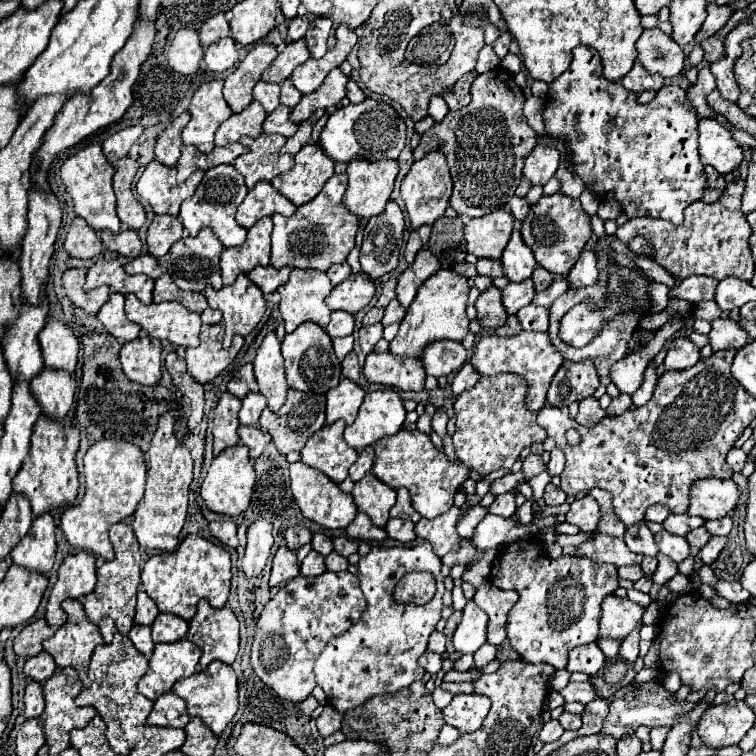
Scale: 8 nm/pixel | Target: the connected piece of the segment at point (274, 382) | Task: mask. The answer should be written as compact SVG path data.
M274 332L266 334L266 338L262 340L262 346L256 352L254 376L258 382L260 394L264 394L268 400L268 408L280 410L286 400L288 384L284 378L284 360L280 354L280 342Z

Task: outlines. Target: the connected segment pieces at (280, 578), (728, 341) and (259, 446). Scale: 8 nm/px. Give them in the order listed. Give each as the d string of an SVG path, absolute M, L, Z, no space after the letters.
M280 546L274 554L270 586L282 586L282 584L290 582L292 578L296 578L298 574L300 574L300 564L296 560L296 554L290 548Z
M718 318L712 322L712 330L708 338L710 338L710 346L714 352L728 350L728 348L738 350L744 344L748 344L748 334L736 322L724 320L724 318Z
M240 426L238 428L240 442L250 448L250 458L258 458L266 444L270 442L268 432L262 432L258 426Z

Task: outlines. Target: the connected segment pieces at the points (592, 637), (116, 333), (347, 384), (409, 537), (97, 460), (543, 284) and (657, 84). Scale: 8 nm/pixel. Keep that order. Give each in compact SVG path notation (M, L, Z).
M530 538L530 540L518 540L498 550L492 562L490 582L502 590L516 590L520 596L518 602L508 612L506 630L510 646L522 656L522 660L530 664L546 662L554 668L564 668L568 662L568 650L598 640L600 604L604 596L614 594L614 590L618 588L618 574L616 566L594 562L590 558L576 558L566 554L562 554L560 558L552 558L540 540Z
M110 294L108 302L98 312L98 320L104 324L108 334L118 338L120 342L130 342L140 336L140 326L126 320L124 316L124 296L122 294Z
M342 378L340 384L326 392L326 424L344 420L352 424L358 416L358 408L364 400L364 390L348 378Z
M390 518L388 524L386 524L386 532L392 540L398 540L402 544L410 544L410 542L416 540L414 522L408 522L408 520L402 520L402 518Z
M98 440L84 456L84 498L78 504L68 506L60 518L66 540L80 550L112 560L114 550L108 540L108 528L134 514L144 496L144 484L146 462L140 448L124 440Z
M536 266L536 272L532 272L530 278L532 278L532 282L534 282L536 292L542 292L542 290L546 290L546 288L552 284L554 274L550 274L548 270L544 270L542 266Z
M638 60L634 62L632 70L622 78L622 84L626 90L632 90L632 92L644 92L644 90L660 90L662 84L664 84L664 78L662 76L656 76L652 72L648 72Z

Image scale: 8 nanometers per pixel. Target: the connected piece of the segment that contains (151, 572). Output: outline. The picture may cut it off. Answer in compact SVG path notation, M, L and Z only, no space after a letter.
M188 534L176 550L152 556L142 568L144 592L156 602L158 610L176 614L184 620L192 620L196 604L202 598L206 598L210 606L222 608L230 594L230 578L230 554L222 546L196 534Z

